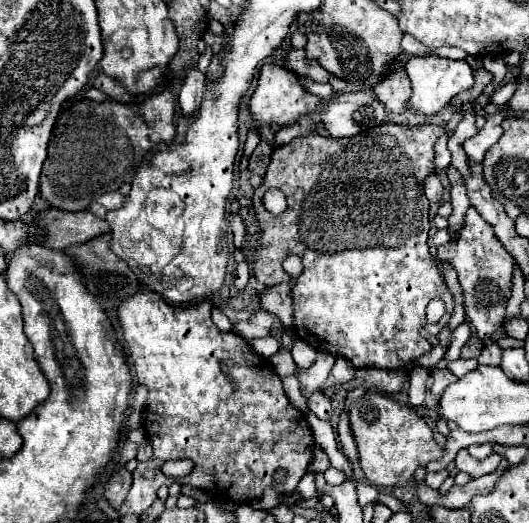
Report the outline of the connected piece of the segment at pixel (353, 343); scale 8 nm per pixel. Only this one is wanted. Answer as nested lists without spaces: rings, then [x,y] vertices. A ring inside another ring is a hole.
[[[384,123],[350,139],[308,133],[274,149],[264,181],[252,197],[252,209],[260,231],[252,271],[262,285],[274,287],[278,283],[288,283],[288,273],[282,269],[282,261],[288,255],[302,257],[304,273],[296,279],[292,289],[294,325],[296,335],[316,351],[342,355],[356,367],[374,365],[380,369],[400,369],[432,349],[430,341],[420,337],[420,327],[426,327],[430,335],[438,335],[450,321],[454,303],[440,275],[440,267],[428,251],[430,201],[420,189],[434,169],[434,143],[442,133],[444,127],[438,125],[410,129]],[[272,187],[280,189],[288,201],[282,215],[272,215],[262,203],[264,193]],[[436,297],[444,301],[446,313],[438,323],[428,325],[426,305]]]

